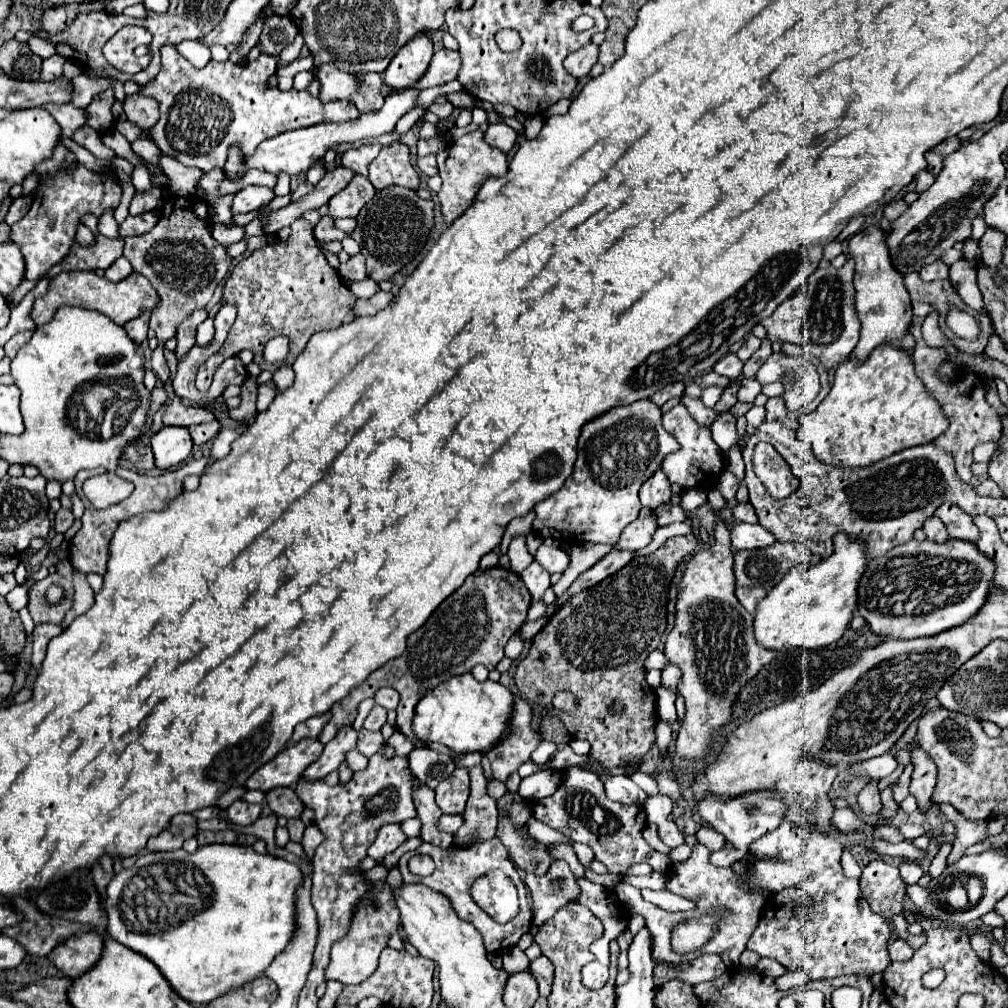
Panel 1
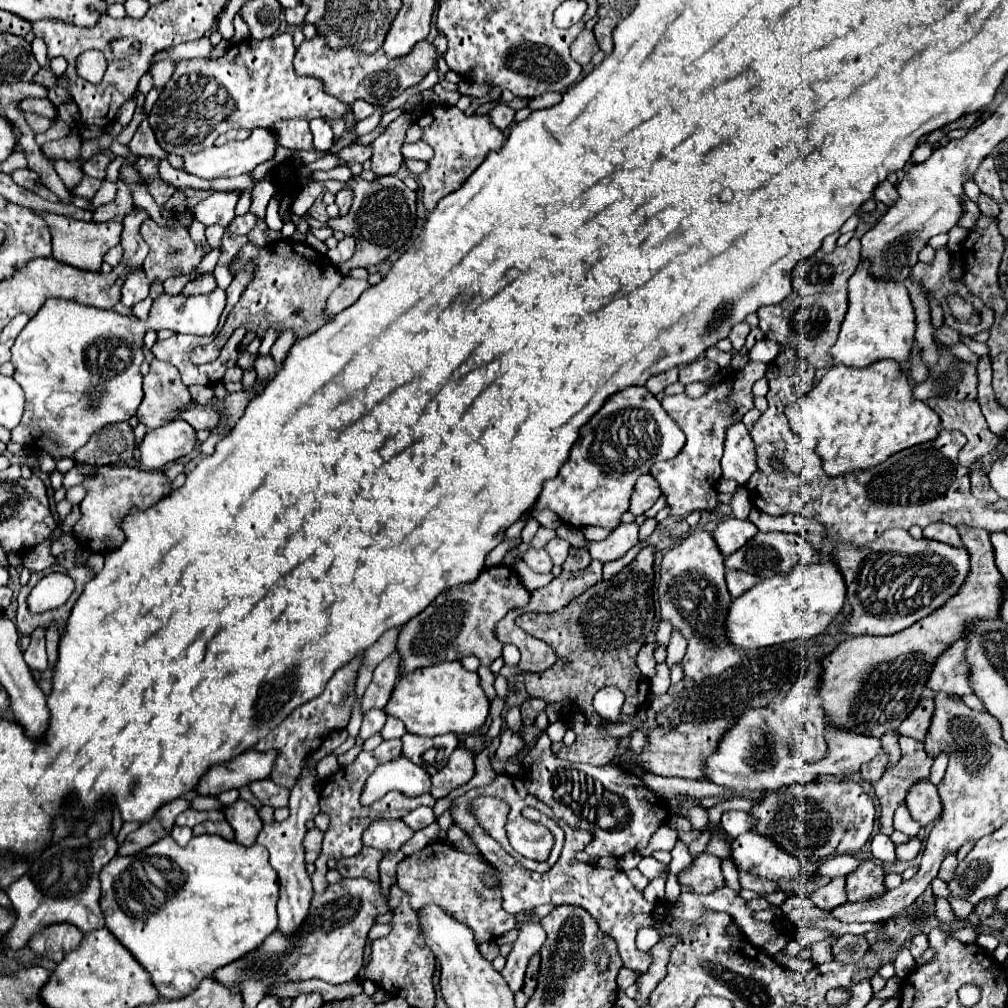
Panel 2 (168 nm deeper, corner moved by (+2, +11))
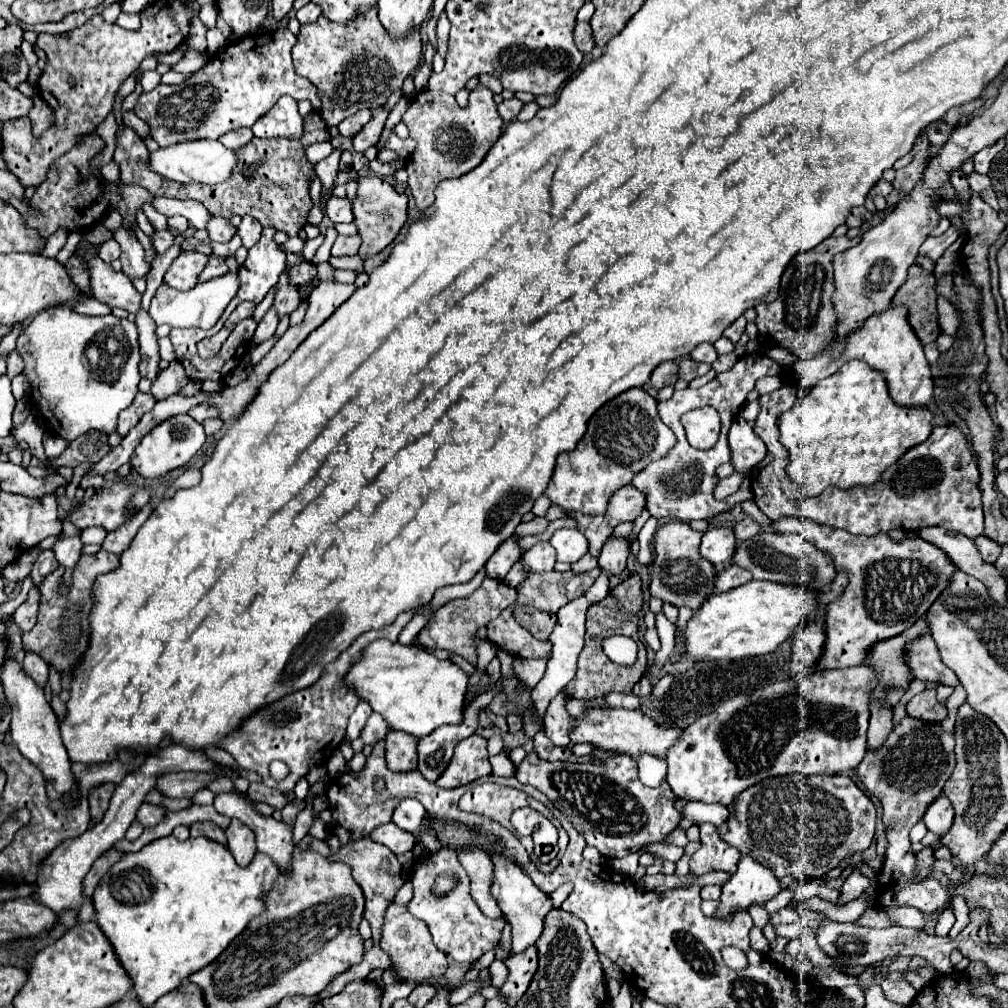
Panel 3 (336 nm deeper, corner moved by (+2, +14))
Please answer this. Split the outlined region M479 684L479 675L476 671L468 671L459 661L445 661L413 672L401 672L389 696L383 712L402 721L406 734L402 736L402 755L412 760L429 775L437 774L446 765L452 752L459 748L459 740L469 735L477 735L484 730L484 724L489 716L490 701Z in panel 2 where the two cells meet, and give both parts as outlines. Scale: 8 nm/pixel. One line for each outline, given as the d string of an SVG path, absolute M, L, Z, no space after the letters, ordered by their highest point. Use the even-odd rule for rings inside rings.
M445 661L413 672L401 672L383 712L402 721L406 733L435 737L457 735L460 739L484 730L490 701L479 684L476 671L468 671L459 661Z
M406 733L401 738L402 755L429 775L434 775L446 765L452 752L459 748L459 740L453 734L424 737Z

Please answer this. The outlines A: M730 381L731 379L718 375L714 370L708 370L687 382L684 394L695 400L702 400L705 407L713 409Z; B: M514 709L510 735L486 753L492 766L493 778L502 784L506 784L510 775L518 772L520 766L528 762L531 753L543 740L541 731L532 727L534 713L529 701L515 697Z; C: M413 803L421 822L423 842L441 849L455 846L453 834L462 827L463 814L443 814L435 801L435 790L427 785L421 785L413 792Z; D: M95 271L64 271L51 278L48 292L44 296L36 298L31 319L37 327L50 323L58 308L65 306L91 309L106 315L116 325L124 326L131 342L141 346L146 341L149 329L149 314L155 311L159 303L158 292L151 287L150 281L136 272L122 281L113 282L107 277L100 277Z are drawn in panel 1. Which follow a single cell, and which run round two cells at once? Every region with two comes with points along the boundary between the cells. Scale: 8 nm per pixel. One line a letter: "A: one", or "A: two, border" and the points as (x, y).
A: two, border (726, 387), (716, 384), (708, 386), (701, 393), (700, 398)
B: one
C: two, border (442, 813), (437, 827), (452, 834)
D: two, border (148, 314), (144, 311), (123, 325)

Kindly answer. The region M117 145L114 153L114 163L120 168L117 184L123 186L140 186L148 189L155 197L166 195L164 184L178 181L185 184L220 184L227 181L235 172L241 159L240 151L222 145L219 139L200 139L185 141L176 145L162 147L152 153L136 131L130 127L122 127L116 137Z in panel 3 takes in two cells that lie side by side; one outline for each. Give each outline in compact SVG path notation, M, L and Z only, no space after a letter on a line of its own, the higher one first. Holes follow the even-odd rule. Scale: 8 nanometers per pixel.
M122 127L116 137L117 145L114 163L120 168L117 184L123 186L140 186L148 189L155 197L166 195L165 177L150 170L150 151L136 131Z
M200 139L185 141L176 145L162 147L150 153L150 170L165 177L167 182L178 181L185 184L220 184L227 181L235 172L241 159L240 151L222 145L219 139Z

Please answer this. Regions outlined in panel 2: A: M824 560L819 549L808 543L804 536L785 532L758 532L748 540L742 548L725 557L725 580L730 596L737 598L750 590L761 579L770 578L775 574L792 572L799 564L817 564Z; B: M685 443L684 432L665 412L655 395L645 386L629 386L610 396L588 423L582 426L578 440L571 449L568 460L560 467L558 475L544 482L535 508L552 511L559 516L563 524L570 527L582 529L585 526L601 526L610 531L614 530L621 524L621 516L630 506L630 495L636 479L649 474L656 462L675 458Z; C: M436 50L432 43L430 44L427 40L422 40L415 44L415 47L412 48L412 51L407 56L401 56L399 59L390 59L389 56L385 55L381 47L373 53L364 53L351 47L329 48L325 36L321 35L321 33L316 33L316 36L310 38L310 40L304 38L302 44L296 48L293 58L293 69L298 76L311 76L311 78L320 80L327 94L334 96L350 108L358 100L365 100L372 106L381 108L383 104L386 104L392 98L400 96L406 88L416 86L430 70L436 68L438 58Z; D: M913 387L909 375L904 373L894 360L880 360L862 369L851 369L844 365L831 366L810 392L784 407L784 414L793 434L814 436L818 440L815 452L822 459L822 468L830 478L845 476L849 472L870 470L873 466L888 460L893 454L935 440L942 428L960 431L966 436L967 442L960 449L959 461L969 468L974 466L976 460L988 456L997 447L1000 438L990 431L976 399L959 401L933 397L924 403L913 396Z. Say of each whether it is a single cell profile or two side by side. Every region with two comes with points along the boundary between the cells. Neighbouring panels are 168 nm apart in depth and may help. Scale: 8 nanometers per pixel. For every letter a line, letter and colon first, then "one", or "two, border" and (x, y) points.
A: two, border (726, 570), (728, 568), (741, 569), (761, 578)
B: one
C: one
D: two, border (924, 403), (937, 415), (942, 427)

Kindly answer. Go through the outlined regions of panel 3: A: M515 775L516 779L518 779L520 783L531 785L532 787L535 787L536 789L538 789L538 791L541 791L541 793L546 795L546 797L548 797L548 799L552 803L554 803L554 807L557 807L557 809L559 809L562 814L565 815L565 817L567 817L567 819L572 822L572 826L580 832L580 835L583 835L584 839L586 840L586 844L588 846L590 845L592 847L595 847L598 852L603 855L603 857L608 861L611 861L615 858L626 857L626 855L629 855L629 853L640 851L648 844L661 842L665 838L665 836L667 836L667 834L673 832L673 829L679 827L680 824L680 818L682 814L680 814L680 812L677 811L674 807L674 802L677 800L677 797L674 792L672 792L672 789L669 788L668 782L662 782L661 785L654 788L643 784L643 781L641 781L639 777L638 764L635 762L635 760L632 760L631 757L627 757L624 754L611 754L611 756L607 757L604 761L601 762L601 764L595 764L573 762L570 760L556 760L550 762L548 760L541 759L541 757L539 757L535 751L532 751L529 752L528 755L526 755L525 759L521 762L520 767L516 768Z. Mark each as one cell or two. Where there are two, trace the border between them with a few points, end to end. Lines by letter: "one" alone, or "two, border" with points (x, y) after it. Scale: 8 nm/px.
A: one

